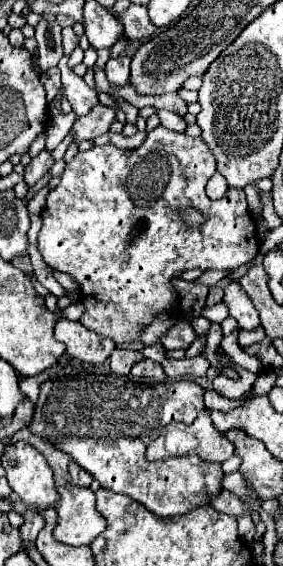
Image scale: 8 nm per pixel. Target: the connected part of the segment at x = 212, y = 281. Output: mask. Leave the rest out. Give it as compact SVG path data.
M206 271L206 273L202 273L202 275L196 279L196 283L202 283L202 285L208 285L208 287L214 287L214 285L216 285L218 281L222 281L226 275L228 275L226 271Z

